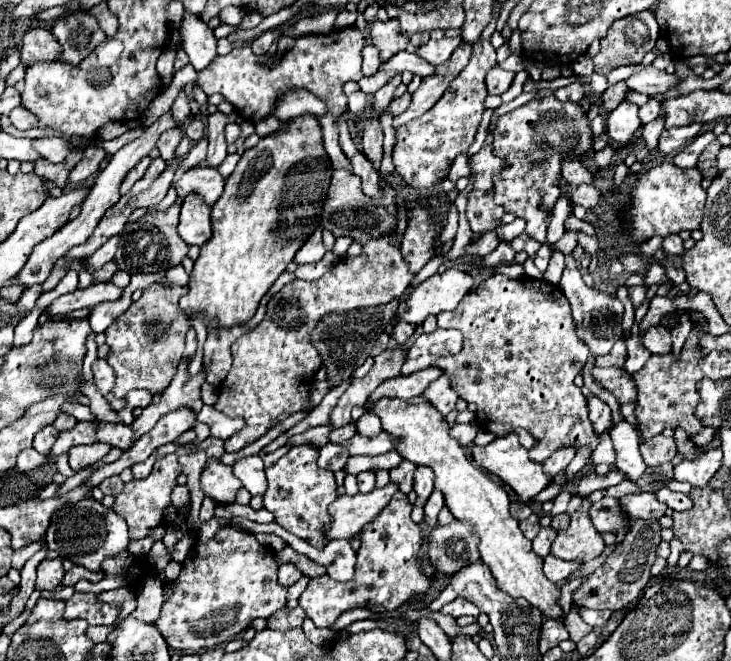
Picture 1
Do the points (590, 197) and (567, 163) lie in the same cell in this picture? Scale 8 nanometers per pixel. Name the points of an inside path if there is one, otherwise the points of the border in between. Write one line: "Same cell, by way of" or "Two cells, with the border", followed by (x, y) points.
Two cells, with the border (561, 175), (563, 176), (563, 179), (569, 185), (571, 185), (571, 187), (578, 187), (580, 184), (593, 184)

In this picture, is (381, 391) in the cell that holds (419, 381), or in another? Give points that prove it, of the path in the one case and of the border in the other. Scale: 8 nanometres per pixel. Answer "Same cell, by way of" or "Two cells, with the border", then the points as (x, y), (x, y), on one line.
Same cell, by way of (400, 387)

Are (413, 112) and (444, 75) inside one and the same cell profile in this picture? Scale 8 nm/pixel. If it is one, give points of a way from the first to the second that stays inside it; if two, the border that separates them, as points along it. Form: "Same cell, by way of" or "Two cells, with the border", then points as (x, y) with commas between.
Same cell, by way of (424, 94)

